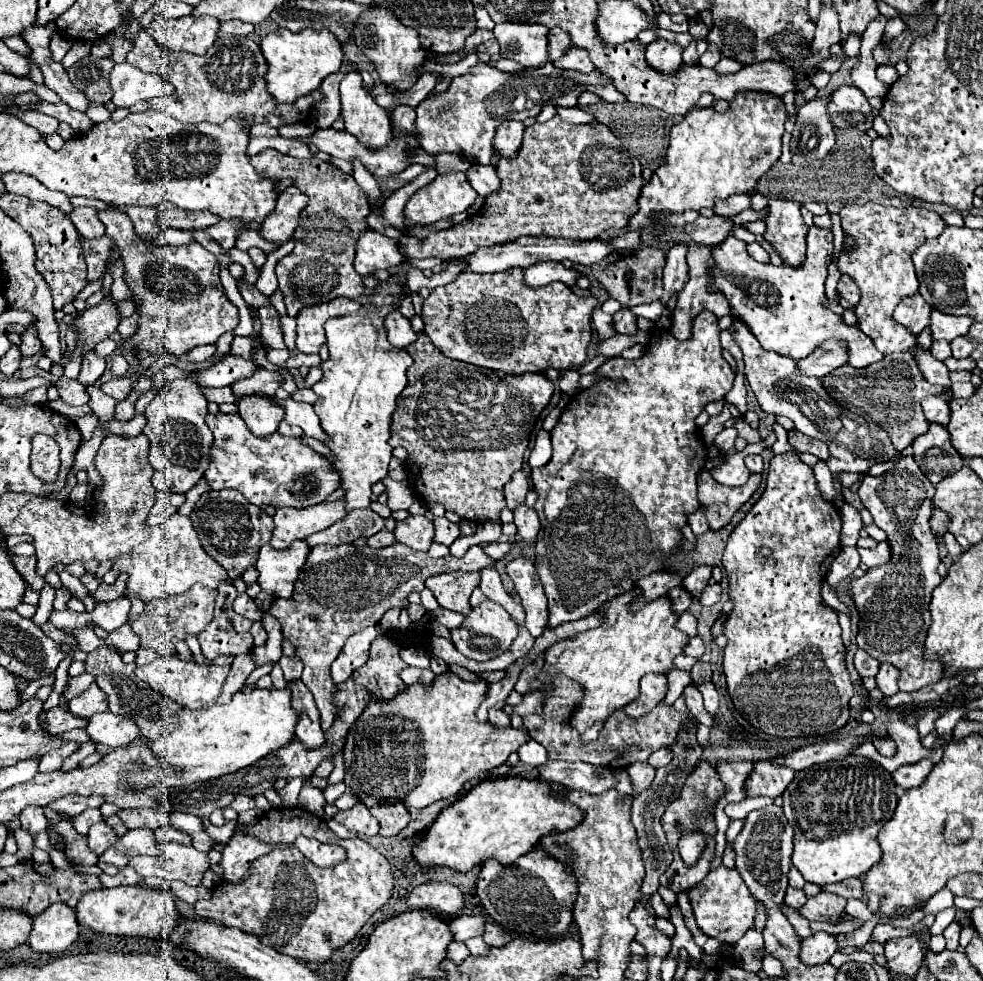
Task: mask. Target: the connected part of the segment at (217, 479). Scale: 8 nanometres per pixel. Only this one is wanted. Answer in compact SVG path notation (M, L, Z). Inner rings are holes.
M216 413L208 415L206 423L214 433L212 463L206 469L206 479L212 489L236 489L258 507L310 507L322 503L336 489L338 475L330 471L330 463L300 439L278 433L270 435L270 439L258 439L240 415Z

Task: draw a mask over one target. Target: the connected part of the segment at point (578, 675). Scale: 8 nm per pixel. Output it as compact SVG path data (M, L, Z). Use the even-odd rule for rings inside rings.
M632 589L632 591L628 591L628 593L624 593L624 595L618 595L618 597L614 597L612 601L608 601L606 605L606 621L604 621L604 625L602 627L598 627L598 629L590 629L590 631L584 631L584 633L580 633L580 635L576 635L572 639L565 639L564 641L560 641L554 644L546 651L546 660L547 653L549 653L549 663L536 675L536 679L544 685L542 689L532 689L532 691L528 691L524 697L522 697L522 703L518 703L518 705L504 705L504 711L512 717L512 715L518 715L518 717L526 717L526 715L534 715L534 713L538 713L538 715L542 715L544 713L544 701L546 701L546 697L548 697L548 687L550 685L554 685L554 677L558 677L558 675L564 675L564 677L570 677L570 679L574 679L580 687L582 687L582 699L576 703L576 707L574 707L574 711L572 711L572 715L570 715L570 727L574 727L578 733L580 733L580 739L582 739L582 743L592 743L596 737L598 737L598 731L602 729L602 723L608 719L608 715L612 715L616 709L622 709L622 707L626 707L630 701L634 701L638 695L640 695L640 687L638 687L638 681L646 675L646 673L656 673L656 675L666 675L666 673L670 673L672 669L676 669L674 667L674 659L678 657L678 655L684 655L684 645L686 645L686 641L688 641L688 635L684 635L682 631L678 631L676 627L674 627L674 623L676 623L676 615L672 613L672 609L670 609L670 603L668 603L668 599L666 597L660 597L660 599L656 599L656 601L650 601L650 603L646 603L638 613L628 613L628 603L632 601L636 597L636 591Z

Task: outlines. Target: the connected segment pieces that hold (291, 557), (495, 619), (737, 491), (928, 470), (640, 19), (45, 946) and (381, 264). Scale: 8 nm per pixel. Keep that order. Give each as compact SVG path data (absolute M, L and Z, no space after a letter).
M306 541L292 543L292 547L286 551L274 551L270 545L264 545L256 561L256 569L260 573L258 585L262 587L262 591L272 597L290 599L298 573L308 559L308 553L310 547L306 545Z
M484 601L478 607L474 607L470 611L470 615L466 615L464 623L458 629L452 629L450 633L452 633L454 647L462 655L466 655L474 661L488 661L488 659L494 659L496 653L502 653L502 651L510 649L512 641L518 637L518 623L498 603Z
M704 469L702 475L698 475L698 499L702 505L708 507L708 523L710 529L722 529L730 523L732 515L752 497L752 493L760 485L760 473L752 473L748 483L742 487L724 487L718 481L712 479L712 475Z
M930 423L930 429L914 439L912 449L918 467L932 485L940 483L942 479L954 475L964 467L962 457L950 443L948 429L938 423Z
M626 1L598 3L598 17L594 21L596 33L606 43L634 41L638 31L648 29L650 21L646 15Z
M54 903L34 917L28 945L36 953L62 953L78 939L78 933L80 925L74 909Z
M368 229L362 239L358 239L356 247L356 259L354 269L362 277L370 277L374 271L380 269L392 269L404 263L402 253L398 251L398 245L394 239Z

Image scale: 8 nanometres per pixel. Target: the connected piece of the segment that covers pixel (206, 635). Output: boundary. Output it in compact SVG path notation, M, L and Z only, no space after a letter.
M222 581L216 589L216 607L210 625L198 633L202 655L214 659L220 655L240 655L254 649L250 635L252 621L234 613L232 603L238 597L236 587L230 581Z

